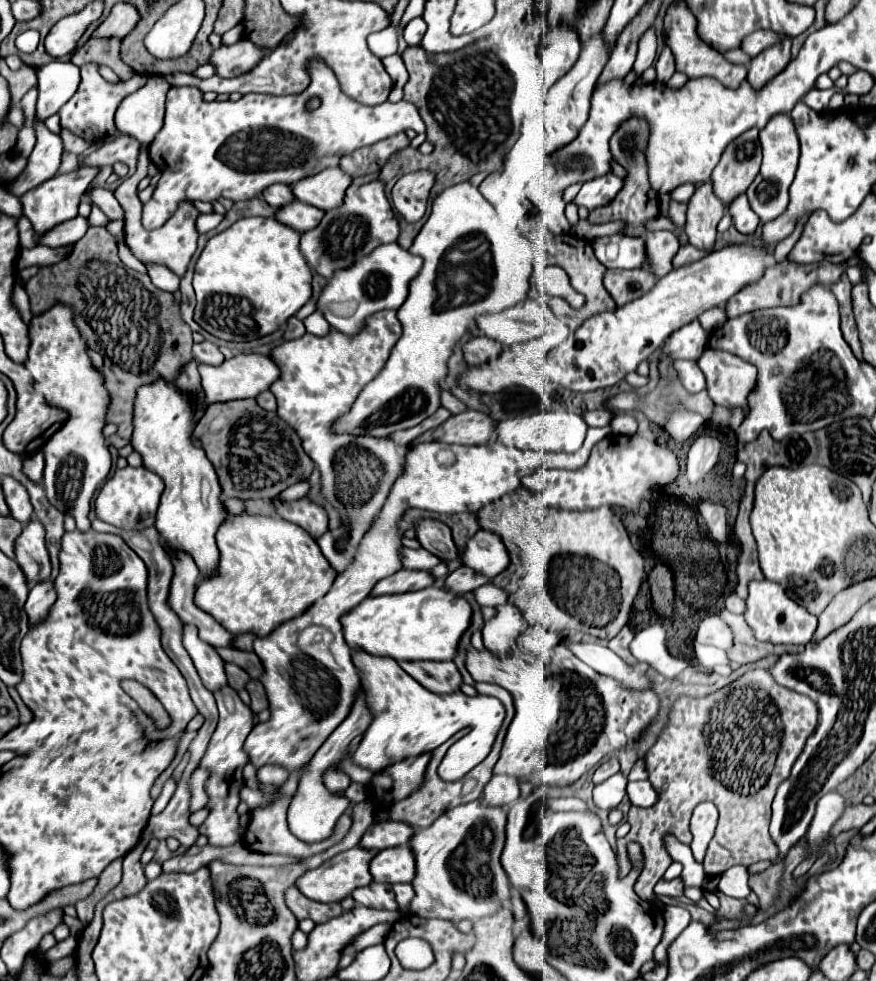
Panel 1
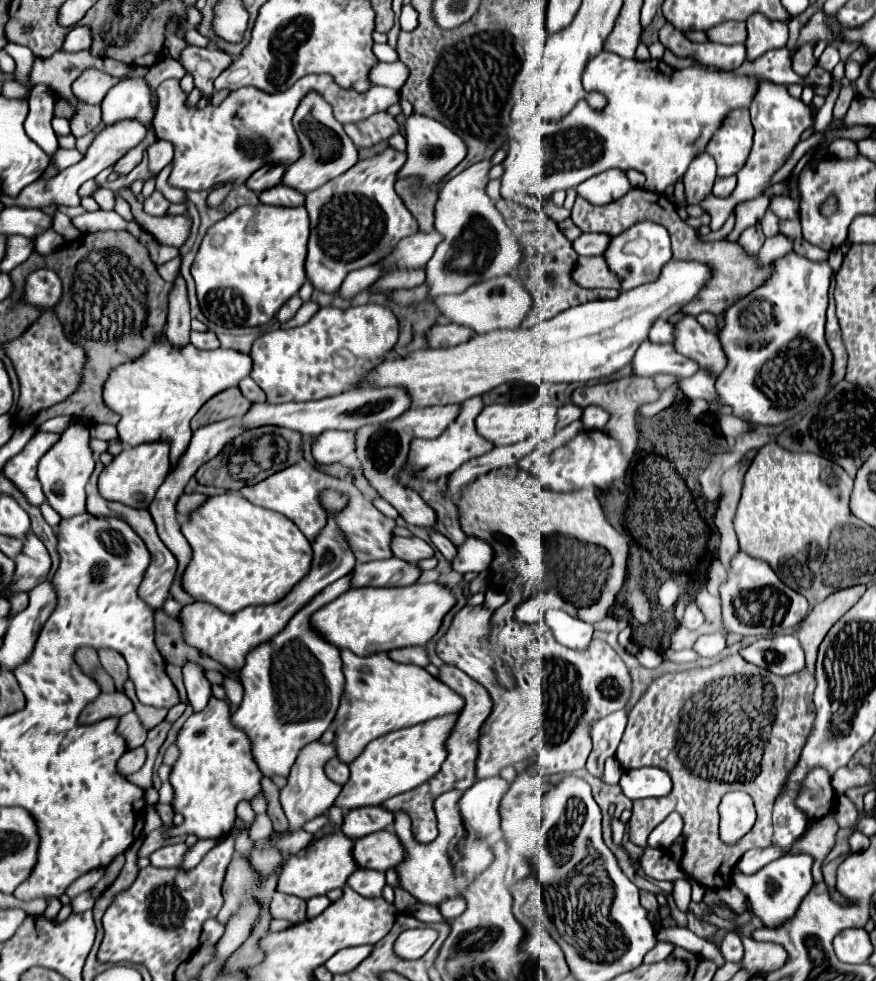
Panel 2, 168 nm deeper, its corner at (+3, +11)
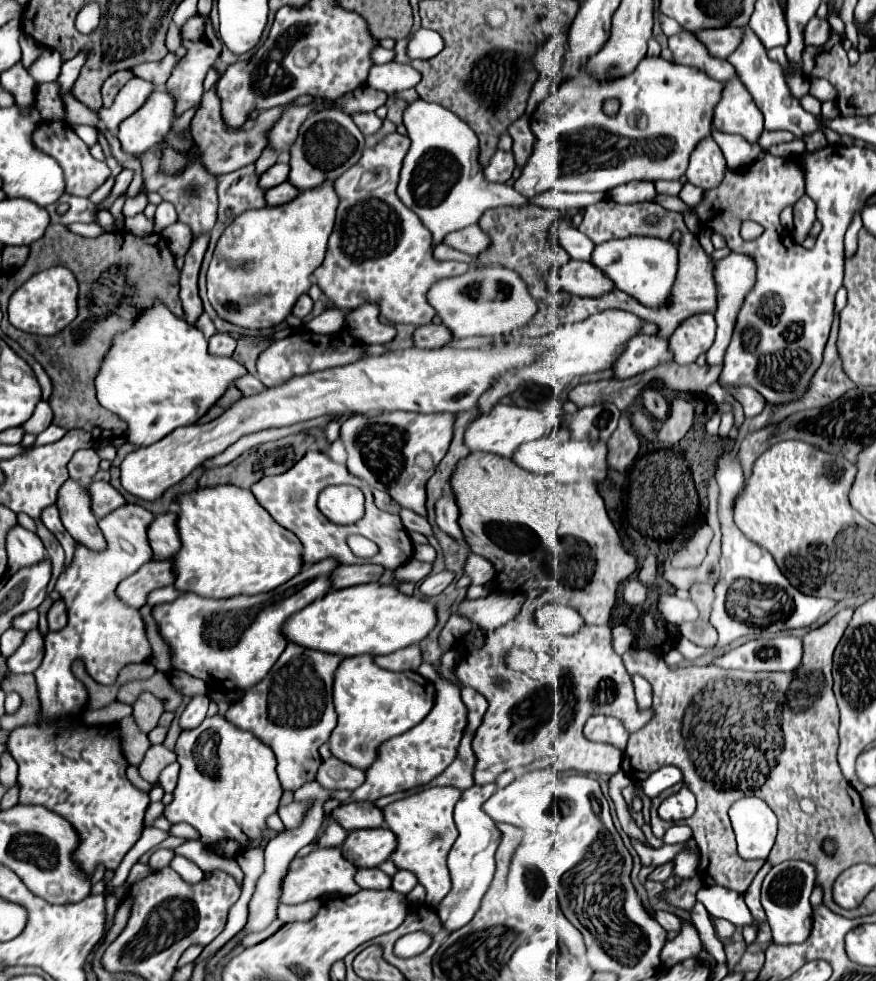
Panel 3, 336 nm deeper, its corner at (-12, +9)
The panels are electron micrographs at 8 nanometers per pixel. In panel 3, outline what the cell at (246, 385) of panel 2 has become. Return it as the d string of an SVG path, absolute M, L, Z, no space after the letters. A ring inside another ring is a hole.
M243 375L235 381L235 387L243 393L243 395L255 395L259 391L263 391L263 383L255 377L255 375Z

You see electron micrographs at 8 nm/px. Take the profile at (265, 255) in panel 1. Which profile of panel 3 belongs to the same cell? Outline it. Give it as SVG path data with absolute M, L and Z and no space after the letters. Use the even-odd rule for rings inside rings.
M325 181L325 185L301 191L295 201L285 205L263 207L255 213L241 213L221 235L207 271L207 295L217 315L245 329L267 329L281 323L291 313L299 295L311 287L311 273L325 259L327 239L335 225L337 207L339 197L333 189L333 181Z

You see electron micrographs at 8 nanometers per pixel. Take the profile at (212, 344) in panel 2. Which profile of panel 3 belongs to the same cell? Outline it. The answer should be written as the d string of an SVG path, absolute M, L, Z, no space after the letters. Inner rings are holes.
M215 333L211 339L209 339L209 351L213 355L223 355L223 357L231 357L233 351L237 347L237 341L231 337L231 335L225 335L225 333Z

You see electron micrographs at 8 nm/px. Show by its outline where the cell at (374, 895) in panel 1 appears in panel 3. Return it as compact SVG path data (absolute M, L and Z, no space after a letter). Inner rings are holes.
M357 867L355 881L357 881L357 885L361 885L363 889L389 889L389 887L391 887L391 877L385 875L383 871L379 871L379 869Z

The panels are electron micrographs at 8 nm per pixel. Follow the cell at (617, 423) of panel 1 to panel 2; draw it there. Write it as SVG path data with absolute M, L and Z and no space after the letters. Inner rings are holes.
M590 405L584 409L584 415L580 421L584 423L584 429L604 429L606 423L610 421L610 413L604 411L602 407Z

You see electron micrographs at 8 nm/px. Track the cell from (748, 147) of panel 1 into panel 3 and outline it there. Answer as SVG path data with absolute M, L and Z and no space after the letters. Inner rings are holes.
M739 79L723 83L723 93L713 109L713 125L723 133L737 133L755 143L763 131L763 115Z

